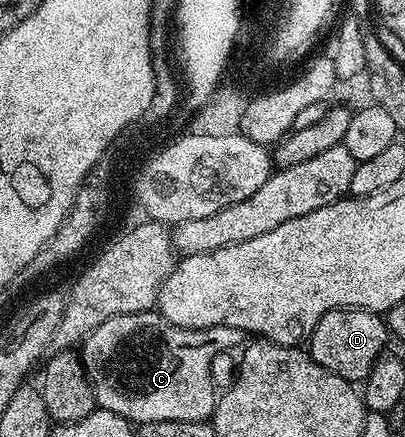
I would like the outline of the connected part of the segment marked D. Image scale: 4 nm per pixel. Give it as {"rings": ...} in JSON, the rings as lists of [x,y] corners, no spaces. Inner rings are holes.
{"rings":[[[333,310],[316,324],[308,339],[308,353],[316,364],[328,368],[336,376],[358,384],[372,372],[388,343],[383,315],[372,310]]]}

